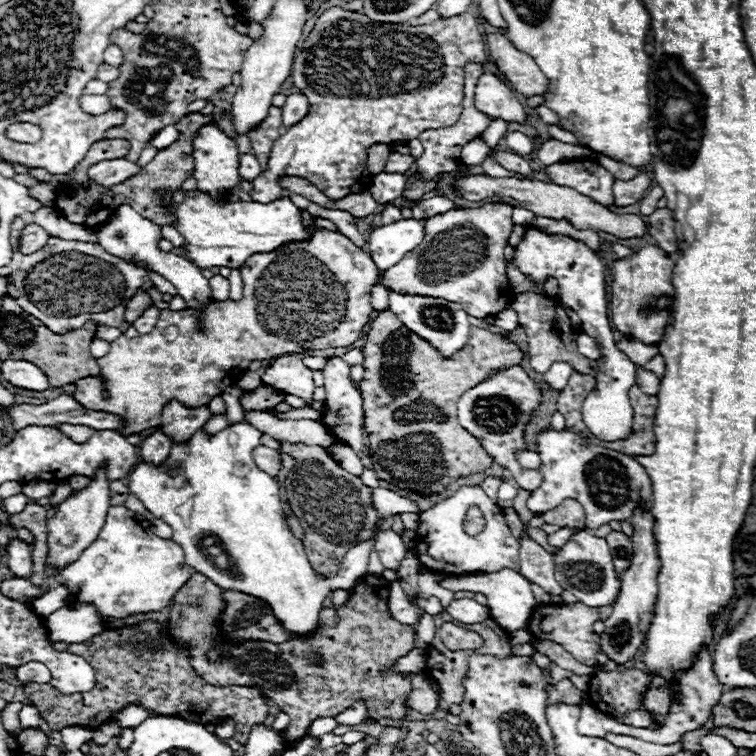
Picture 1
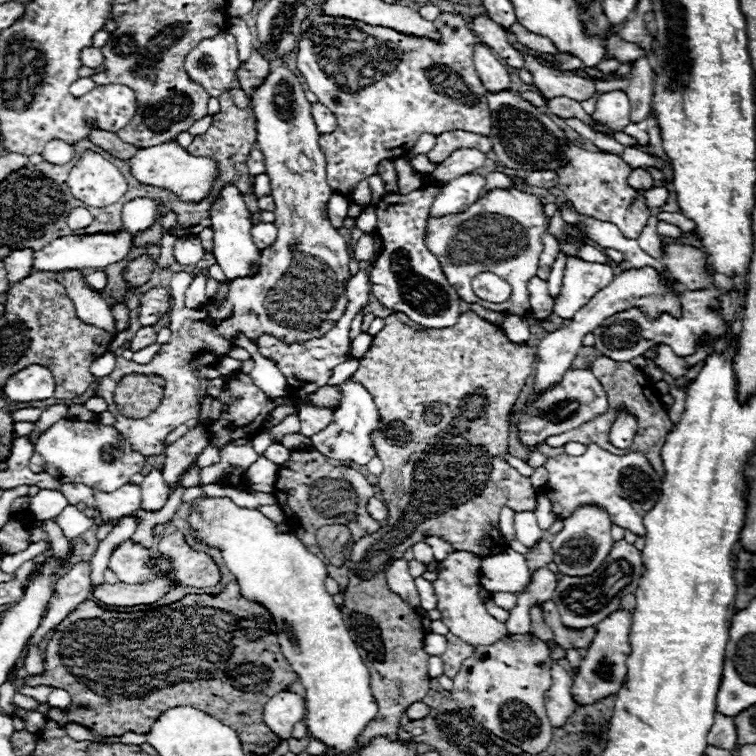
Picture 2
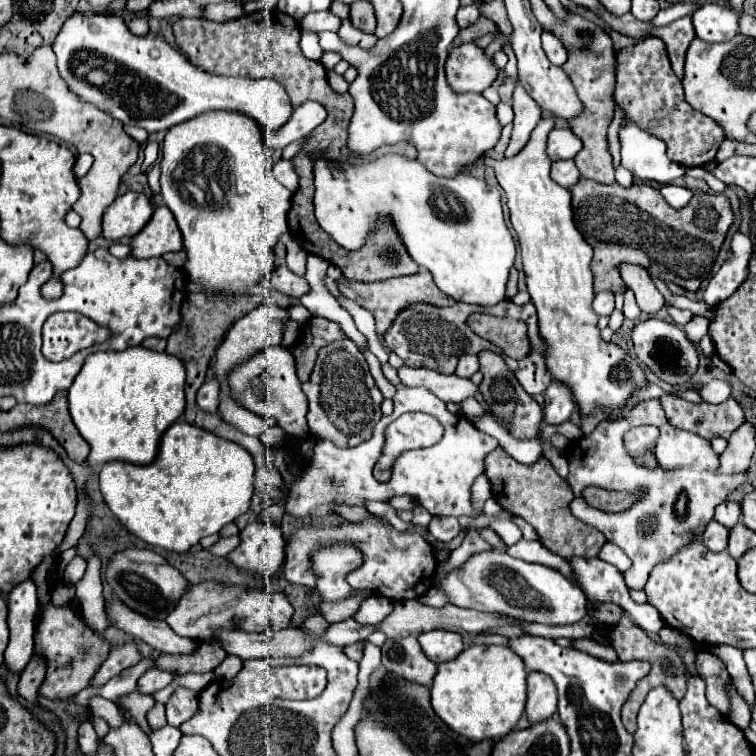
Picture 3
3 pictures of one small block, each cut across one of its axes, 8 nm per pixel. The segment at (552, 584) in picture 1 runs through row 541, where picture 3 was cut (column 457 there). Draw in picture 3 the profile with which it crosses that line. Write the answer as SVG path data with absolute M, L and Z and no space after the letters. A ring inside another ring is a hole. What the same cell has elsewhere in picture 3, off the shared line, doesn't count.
M446 516L446 518L432 518L428 530L432 532L432 536L436 536L440 542L450 542L458 532L460 532L460 524L454 516Z

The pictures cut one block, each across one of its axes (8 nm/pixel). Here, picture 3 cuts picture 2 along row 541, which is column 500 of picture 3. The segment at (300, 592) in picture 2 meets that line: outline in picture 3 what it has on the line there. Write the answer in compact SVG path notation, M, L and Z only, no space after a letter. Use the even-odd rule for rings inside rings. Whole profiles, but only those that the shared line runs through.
M384 154L362 166L334 166L328 158L318 158L314 162L314 208L316 220L332 240L346 250L360 250L366 238L376 230L378 220L392 222L398 238L406 246L410 258L418 266L424 266L434 276L436 286L462 302L468 304L496 304L506 298L506 278L508 270L514 266L514 240L504 224L504 212L500 202L500 192L470 174L456 174L454 178L440 178L430 174L426 166L418 160L408 160L398 154Z

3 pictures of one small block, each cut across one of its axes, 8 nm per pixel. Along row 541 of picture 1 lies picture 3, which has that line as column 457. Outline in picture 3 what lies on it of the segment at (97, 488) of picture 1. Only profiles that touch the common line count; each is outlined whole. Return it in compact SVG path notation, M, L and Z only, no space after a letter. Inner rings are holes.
M474 42L452 48L446 60L446 78L454 92L482 94L498 76L498 68Z

